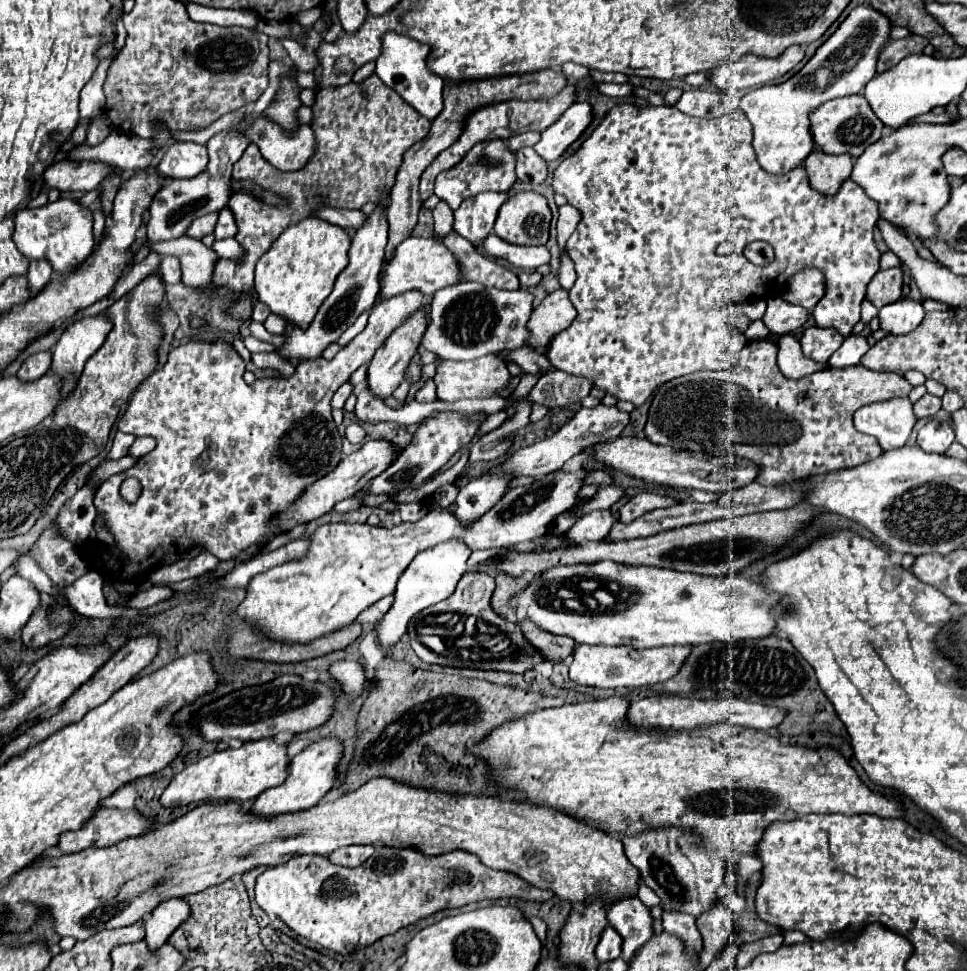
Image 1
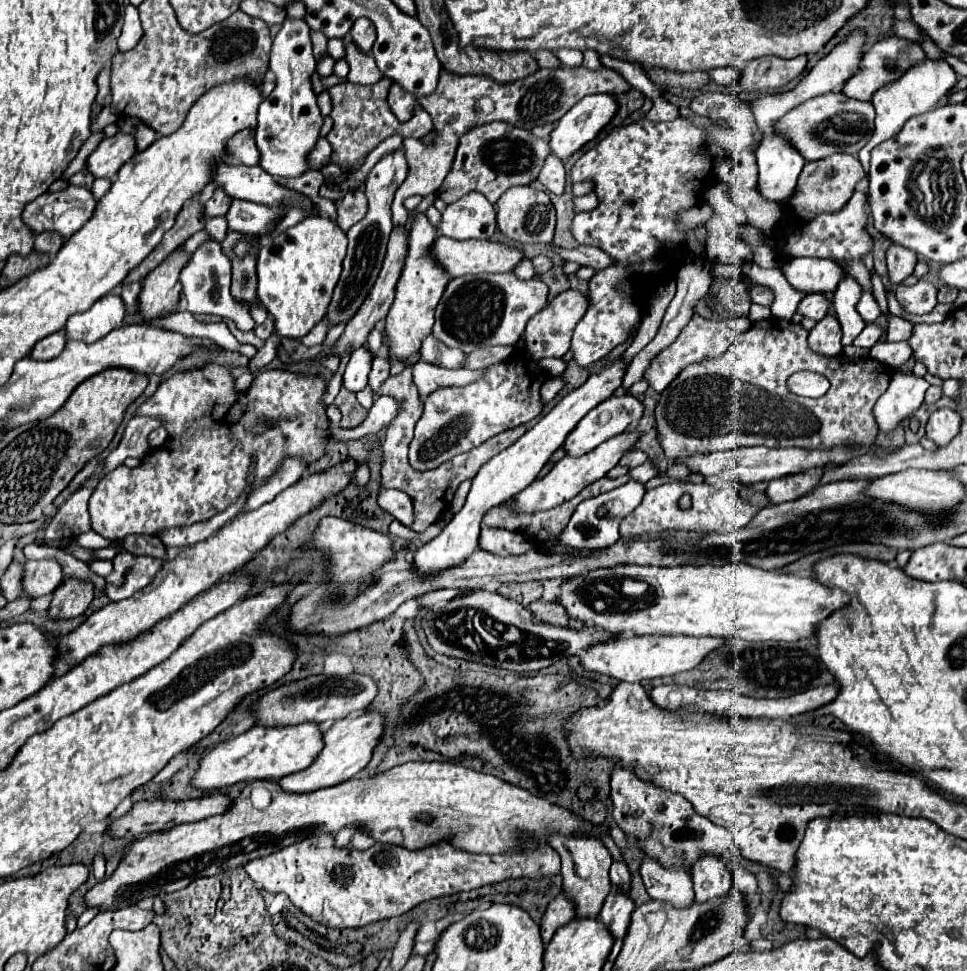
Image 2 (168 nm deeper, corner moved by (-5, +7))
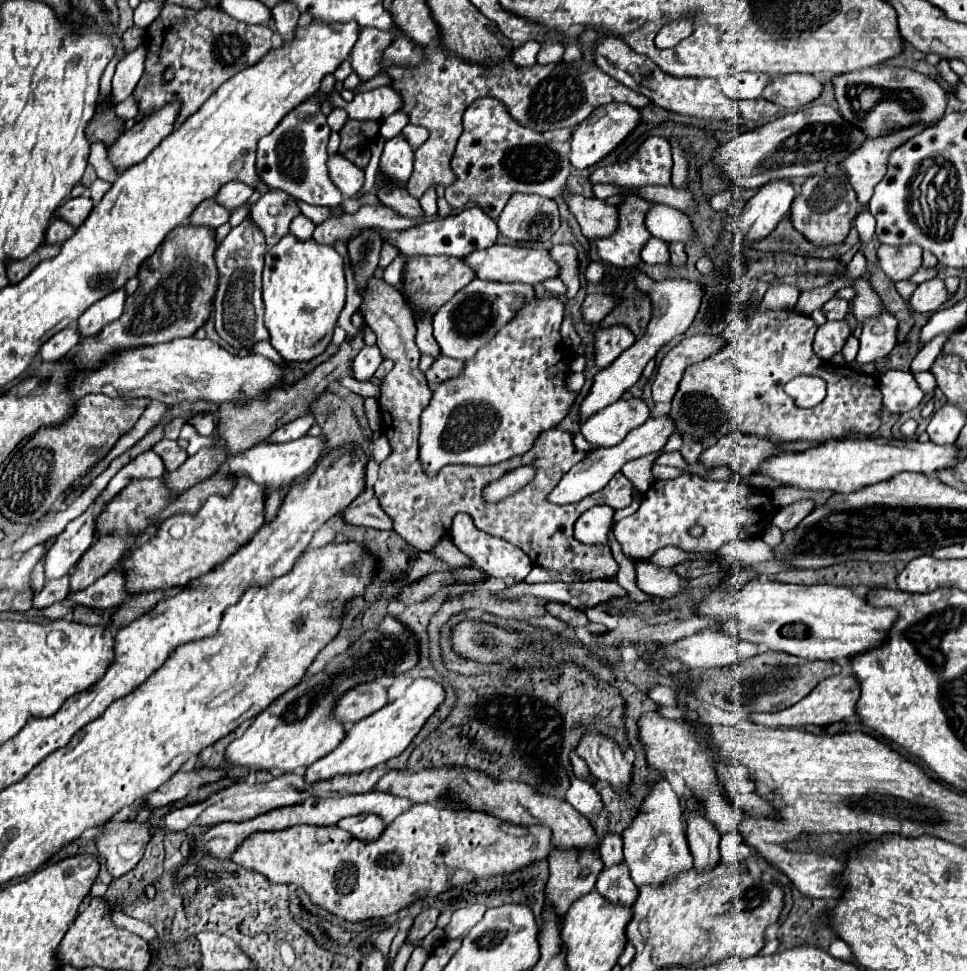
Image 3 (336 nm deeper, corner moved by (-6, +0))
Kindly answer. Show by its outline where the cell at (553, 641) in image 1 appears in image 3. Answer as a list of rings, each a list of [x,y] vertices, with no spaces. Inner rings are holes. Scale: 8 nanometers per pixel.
[[[554,601],[552,603],[546,603],[546,611],[550,615],[554,615],[556,619],[564,621],[566,625],[572,625],[572,627],[584,627],[588,623],[584,611],[574,609],[574,607],[566,605],[566,603],[554,603]]]

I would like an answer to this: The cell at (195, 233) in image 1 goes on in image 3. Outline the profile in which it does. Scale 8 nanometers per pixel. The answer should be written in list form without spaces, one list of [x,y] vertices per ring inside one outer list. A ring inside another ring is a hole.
[[[232,181],[228,185],[224,185],[218,195],[216,195],[216,201],[224,207],[224,209],[238,209],[242,205],[246,205],[246,201],[250,199],[250,195],[254,193],[254,189],[250,185],[244,185],[244,183],[238,183],[238,181]]]

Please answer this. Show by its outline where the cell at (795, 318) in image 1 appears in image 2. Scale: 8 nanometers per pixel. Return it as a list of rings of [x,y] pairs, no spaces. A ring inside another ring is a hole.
[[[809,294],[801,300],[801,304],[797,306],[797,312],[801,312],[803,316],[807,318],[813,318],[813,320],[821,320],[827,316],[829,312],[829,298],[825,294]]]

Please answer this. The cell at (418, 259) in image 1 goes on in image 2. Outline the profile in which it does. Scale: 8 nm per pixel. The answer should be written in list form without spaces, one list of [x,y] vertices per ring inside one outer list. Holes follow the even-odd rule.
[[[439,236],[435,240],[437,244],[433,246],[433,256],[437,262],[453,276],[463,276],[463,274],[481,274],[481,272],[513,272],[515,266],[525,260],[525,254],[513,246],[501,244],[501,242],[491,242],[491,240],[451,240],[445,236]]]

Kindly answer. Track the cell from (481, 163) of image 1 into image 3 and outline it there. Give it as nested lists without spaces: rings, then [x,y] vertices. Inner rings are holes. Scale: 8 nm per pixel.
[[[490,97],[478,99],[464,113],[464,131],[452,157],[456,181],[446,187],[444,199],[452,209],[476,203],[486,215],[496,219],[512,193],[536,193],[550,199],[560,197],[562,185],[566,185],[572,171],[568,153],[568,143],[546,141],[534,129],[518,125],[500,101]]]

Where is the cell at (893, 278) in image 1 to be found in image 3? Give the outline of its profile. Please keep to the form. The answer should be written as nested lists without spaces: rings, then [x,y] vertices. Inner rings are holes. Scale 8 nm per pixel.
[[[880,245],[878,263],[894,283],[904,281],[910,279],[922,265],[922,249],[918,249],[918,245],[902,245],[902,247]]]

